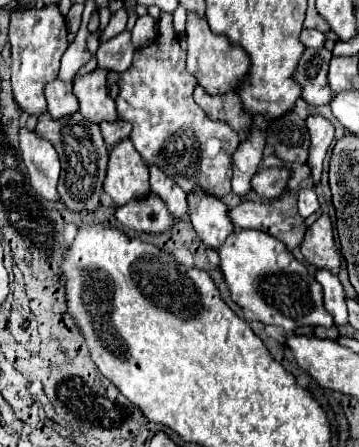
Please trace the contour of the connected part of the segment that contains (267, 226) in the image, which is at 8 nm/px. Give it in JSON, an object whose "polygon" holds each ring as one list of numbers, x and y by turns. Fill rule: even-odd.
{"polygon":[[291,189,269,203,243,201,229,213,237,229,265,231,283,241,289,251,303,241,307,231,305,217,301,217,297,211,297,193]]}

